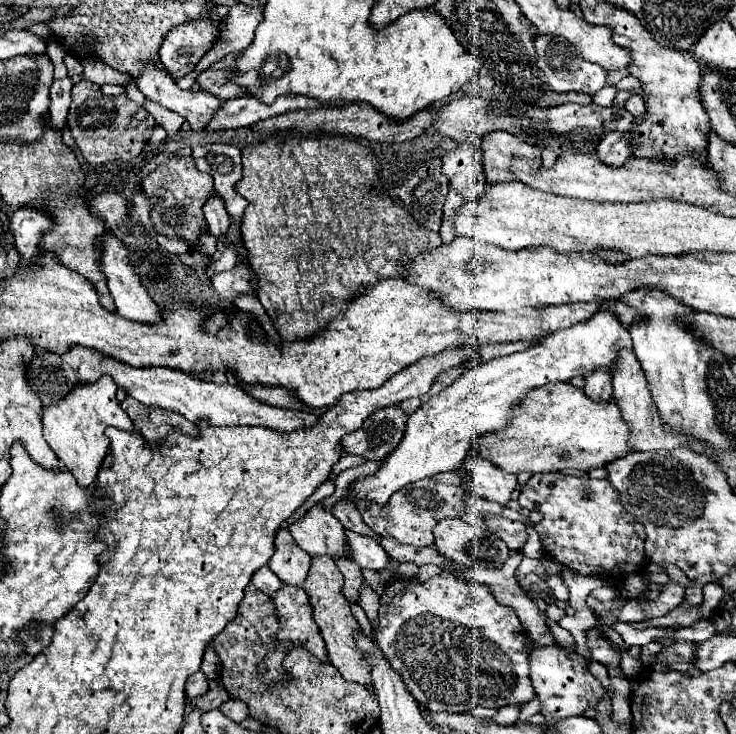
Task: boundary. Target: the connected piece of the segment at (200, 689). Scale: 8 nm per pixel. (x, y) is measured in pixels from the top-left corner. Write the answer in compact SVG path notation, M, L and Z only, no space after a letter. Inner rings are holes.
M196 672L186 680L186 696L188 696L188 700L196 698L196 696L202 696L206 692L208 692L208 680L206 680L204 672Z

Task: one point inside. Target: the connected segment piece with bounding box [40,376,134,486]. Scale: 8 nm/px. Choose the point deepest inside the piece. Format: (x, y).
(74, 427)

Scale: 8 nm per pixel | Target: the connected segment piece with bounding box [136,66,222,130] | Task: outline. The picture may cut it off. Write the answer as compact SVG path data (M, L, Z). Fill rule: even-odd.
M148 66L146 72L136 78L136 84L148 100L154 100L160 106L180 114L192 130L204 130L222 104L222 100L210 92L180 90L164 70L154 66Z

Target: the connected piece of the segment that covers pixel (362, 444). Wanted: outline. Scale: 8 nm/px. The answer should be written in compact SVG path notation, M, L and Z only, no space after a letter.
M398 406L382 408L368 416L362 428L346 434L346 438L342 438L342 448L346 454L360 454L368 460L384 460L402 442L406 422L408 414Z

